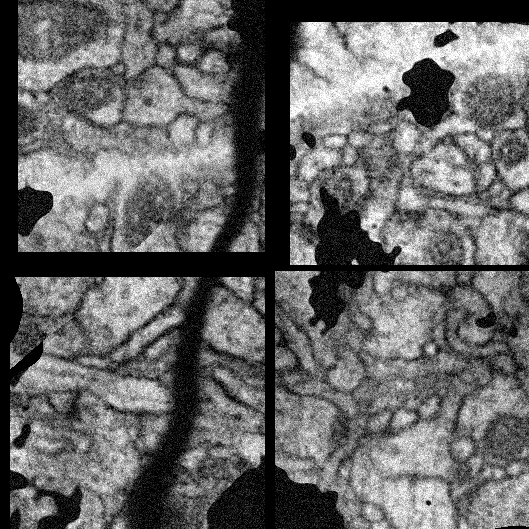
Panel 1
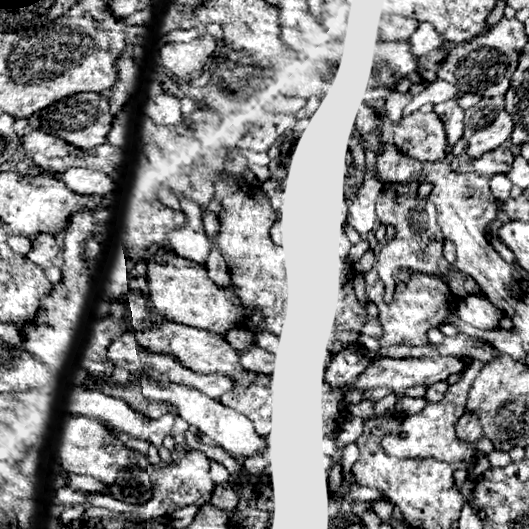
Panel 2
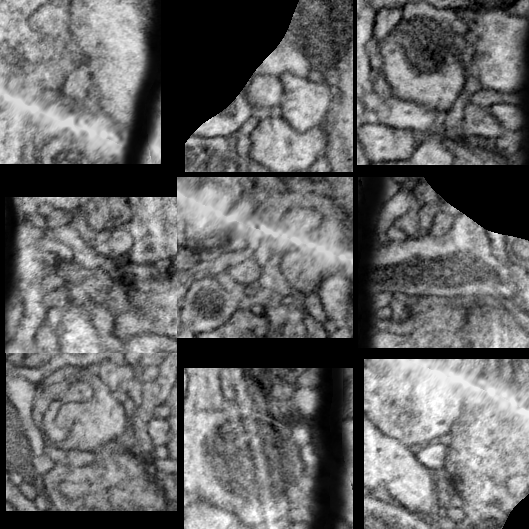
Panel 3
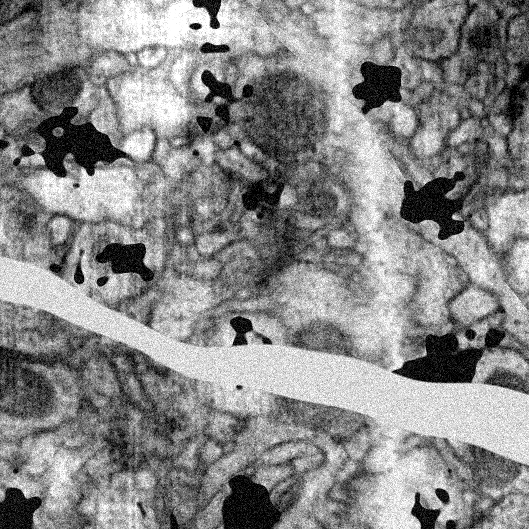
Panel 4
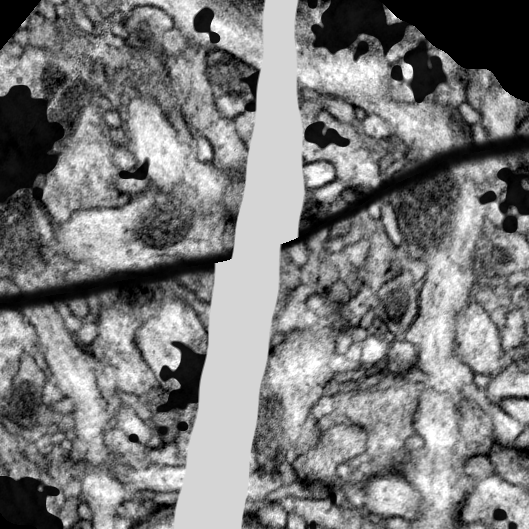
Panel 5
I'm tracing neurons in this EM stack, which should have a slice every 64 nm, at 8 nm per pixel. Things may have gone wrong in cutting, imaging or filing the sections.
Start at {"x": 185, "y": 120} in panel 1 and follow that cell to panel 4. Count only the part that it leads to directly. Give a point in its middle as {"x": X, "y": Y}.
{"x": 141, "y": 145}

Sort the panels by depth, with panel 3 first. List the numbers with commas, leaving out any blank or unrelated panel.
3, 4, 5, 2, 1

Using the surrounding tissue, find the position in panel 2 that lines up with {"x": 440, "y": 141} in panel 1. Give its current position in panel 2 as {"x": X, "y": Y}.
{"x": 418, "y": 108}

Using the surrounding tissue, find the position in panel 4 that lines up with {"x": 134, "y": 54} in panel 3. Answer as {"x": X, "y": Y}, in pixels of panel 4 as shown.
{"x": 337, "y": 311}

